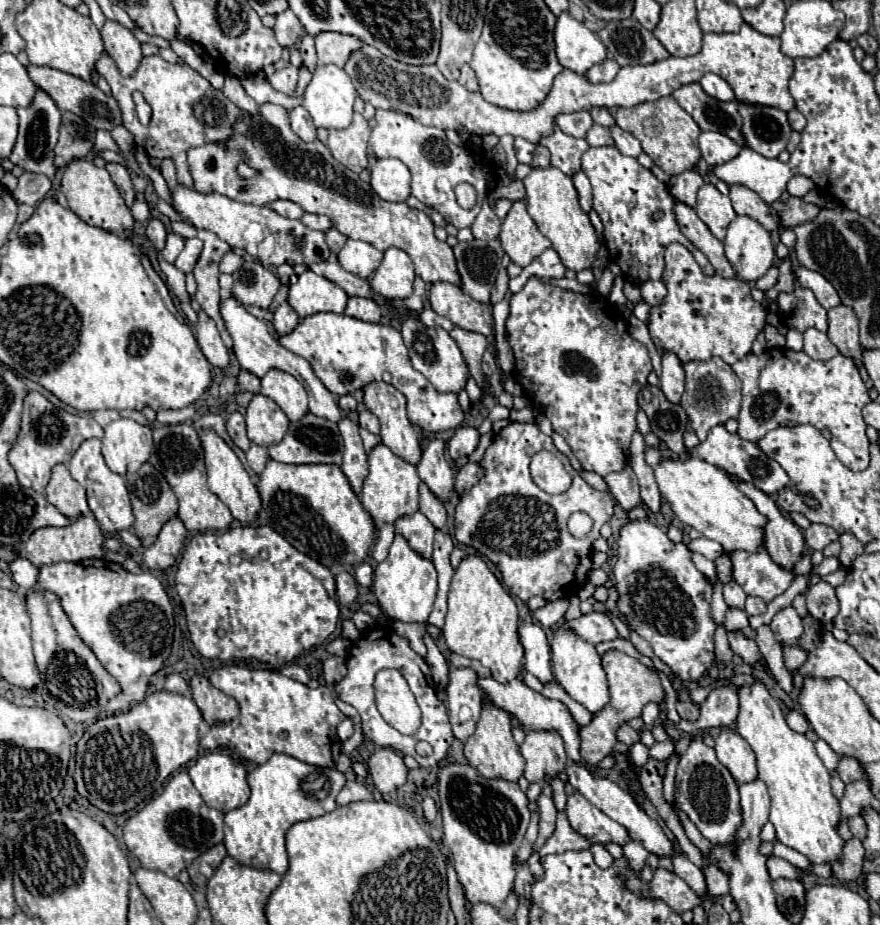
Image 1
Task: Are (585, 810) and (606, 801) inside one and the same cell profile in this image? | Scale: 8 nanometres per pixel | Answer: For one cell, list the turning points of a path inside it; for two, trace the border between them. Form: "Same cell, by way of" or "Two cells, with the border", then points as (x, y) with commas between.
Two cells, with the border (576, 790), (591, 801), (595, 807), (601, 809), (605, 815), (611, 817), (613, 821), (617, 821), (617, 823), (626, 827), (633, 841)

